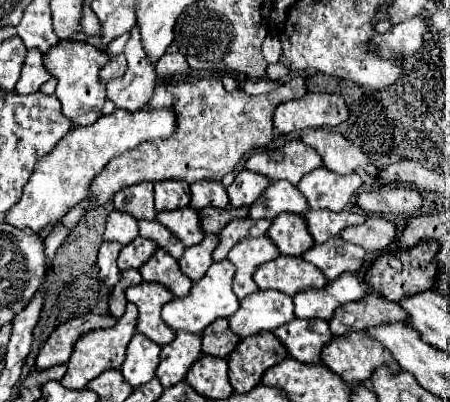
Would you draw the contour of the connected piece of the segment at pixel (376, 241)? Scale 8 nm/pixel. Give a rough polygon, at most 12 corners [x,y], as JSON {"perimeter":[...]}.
{"perimeter":[[370,215],[340,235],[364,251],[382,251],[396,239],[392,221]]}

